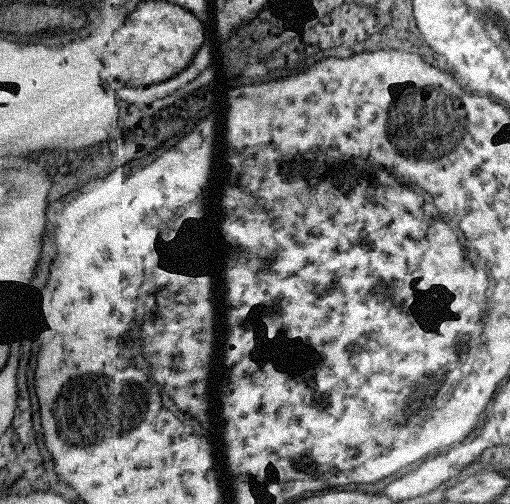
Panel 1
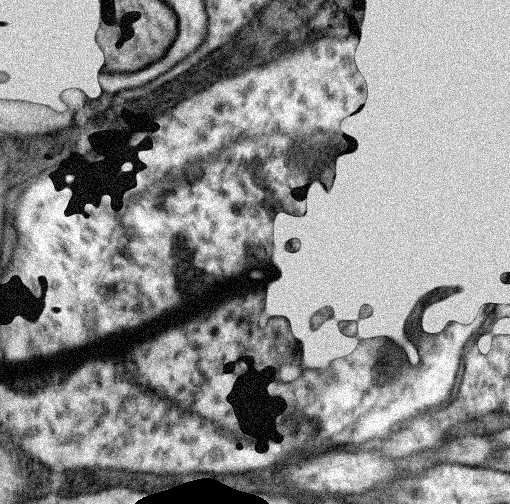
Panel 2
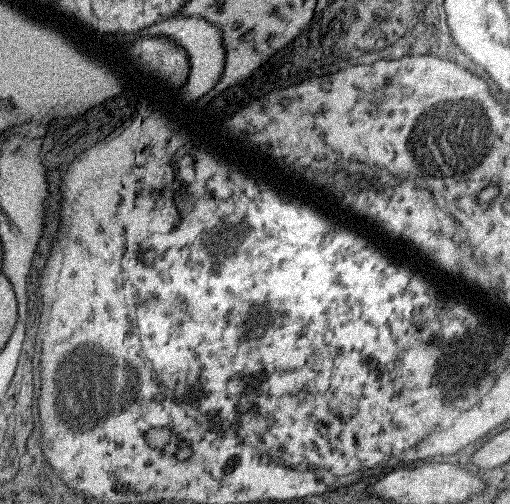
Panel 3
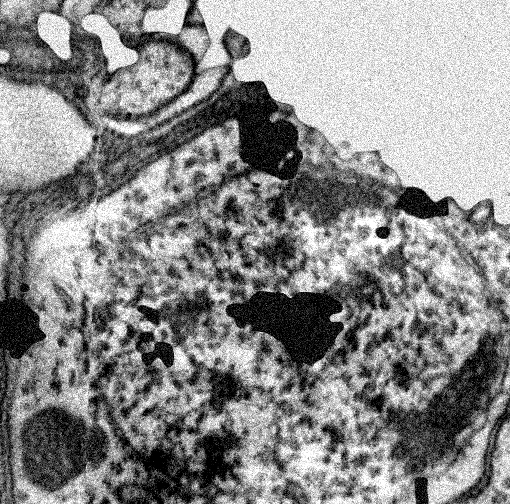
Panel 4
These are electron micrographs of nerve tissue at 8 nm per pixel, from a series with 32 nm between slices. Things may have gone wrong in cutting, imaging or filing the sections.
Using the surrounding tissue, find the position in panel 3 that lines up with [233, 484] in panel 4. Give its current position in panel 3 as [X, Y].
[265, 424]

